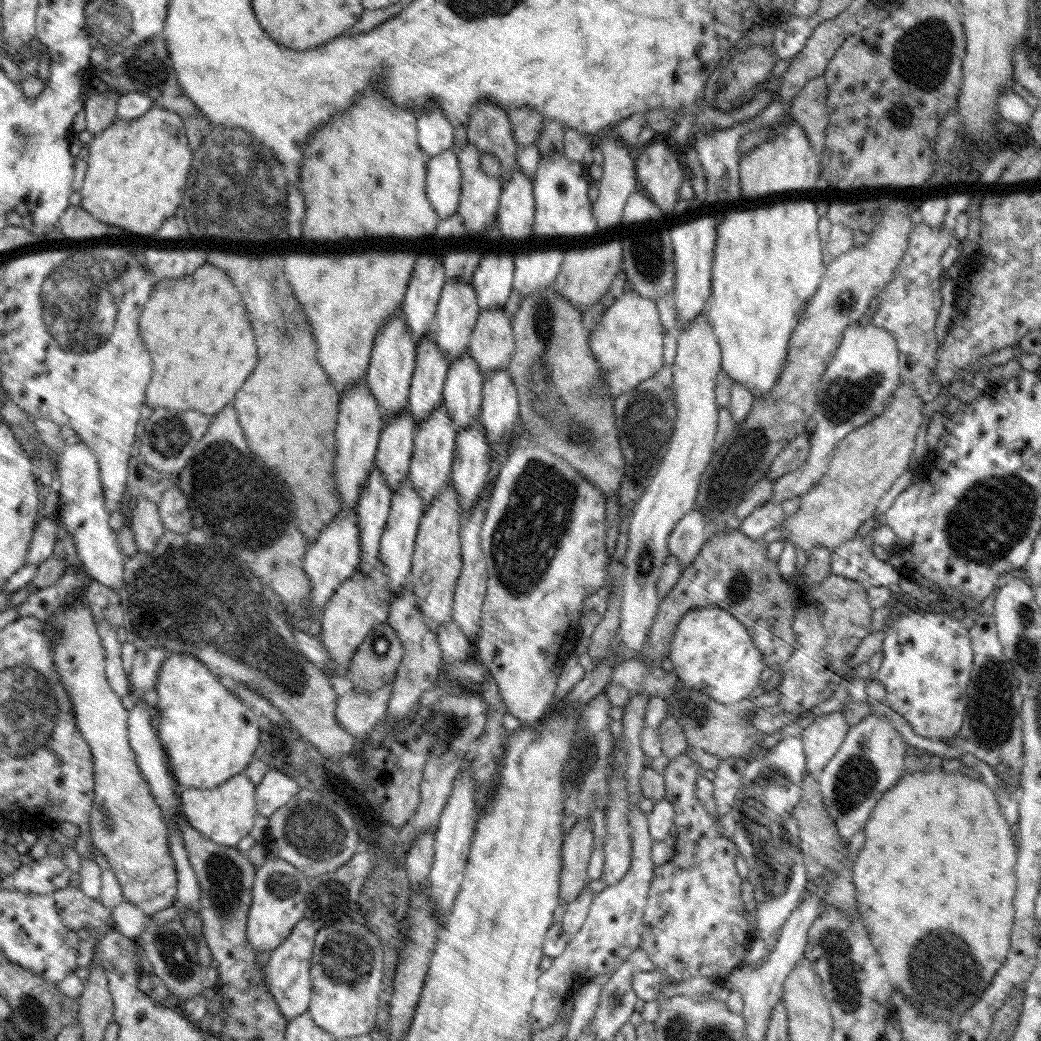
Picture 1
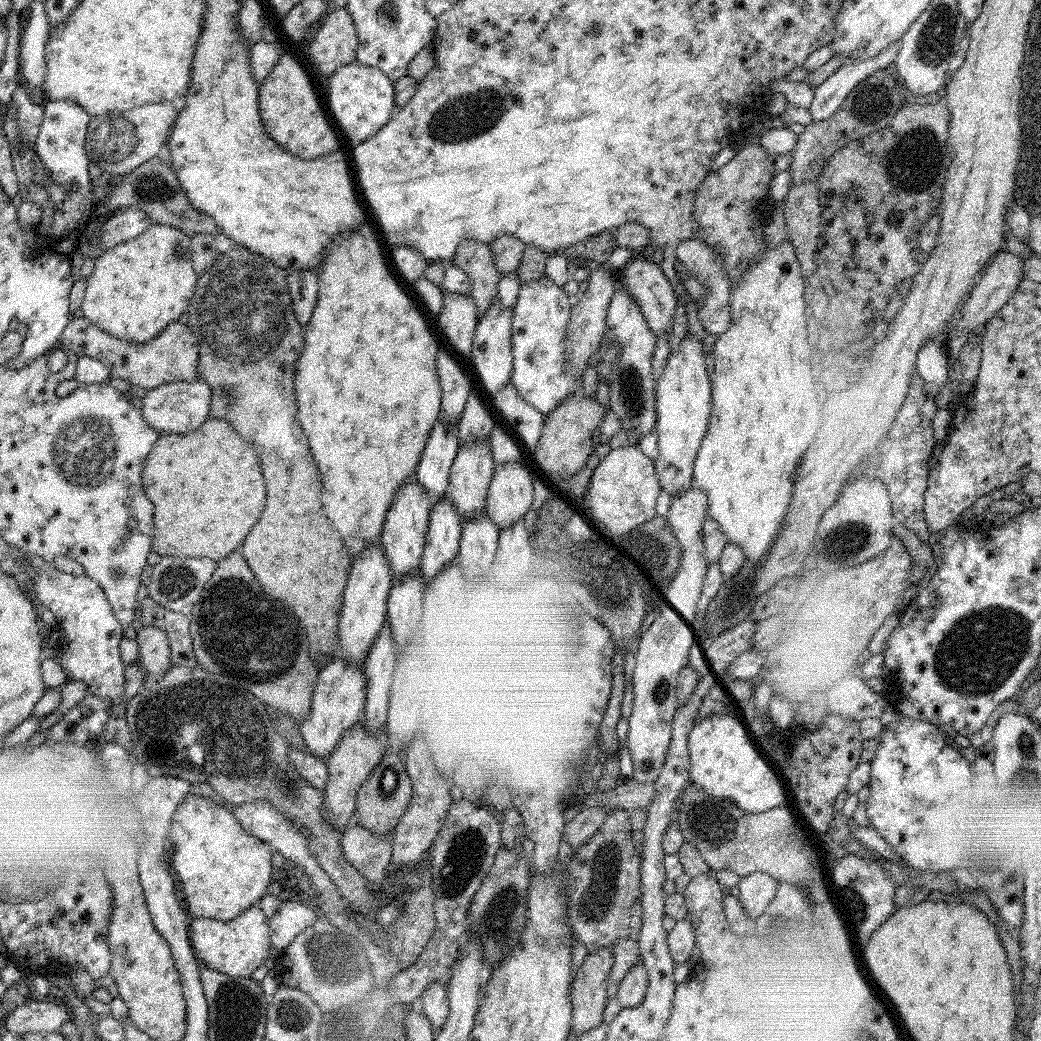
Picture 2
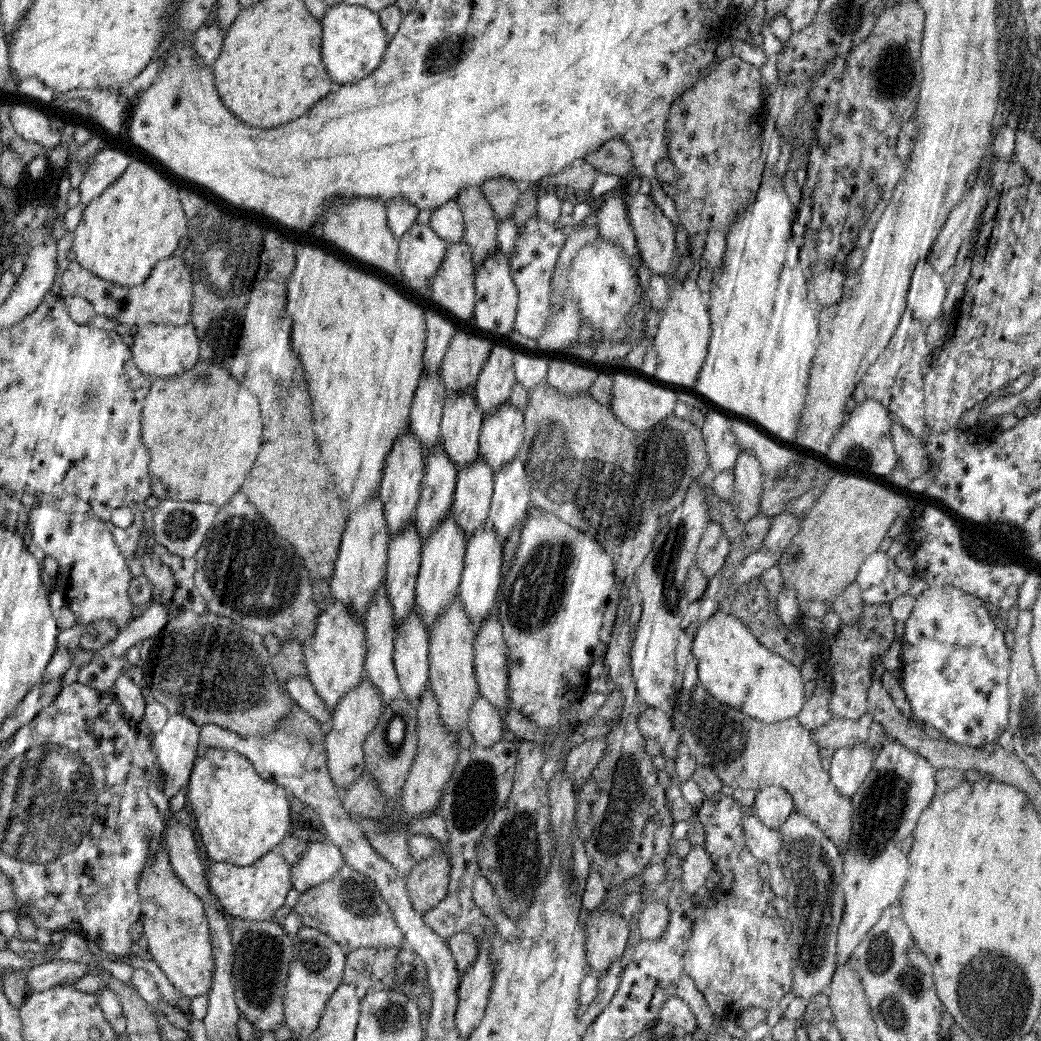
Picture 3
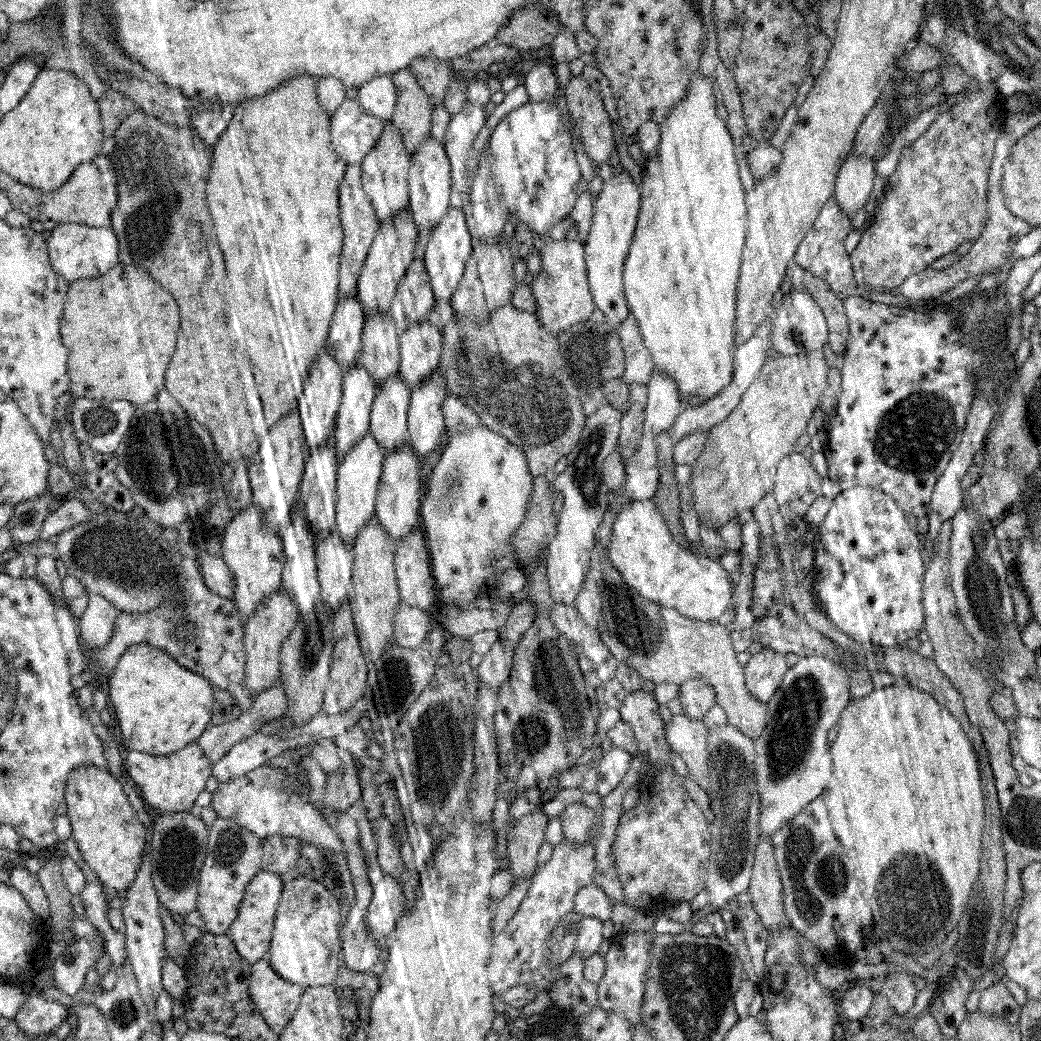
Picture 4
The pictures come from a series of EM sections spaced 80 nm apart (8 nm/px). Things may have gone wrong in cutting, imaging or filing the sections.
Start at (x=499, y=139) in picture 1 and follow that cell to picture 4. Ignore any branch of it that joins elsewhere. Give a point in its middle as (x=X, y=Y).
(x=413, y=114)

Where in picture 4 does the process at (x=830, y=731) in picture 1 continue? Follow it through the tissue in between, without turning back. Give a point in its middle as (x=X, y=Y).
(x=766, y=670)

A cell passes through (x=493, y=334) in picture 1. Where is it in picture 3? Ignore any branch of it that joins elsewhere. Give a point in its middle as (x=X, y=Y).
(x=502, y=434)

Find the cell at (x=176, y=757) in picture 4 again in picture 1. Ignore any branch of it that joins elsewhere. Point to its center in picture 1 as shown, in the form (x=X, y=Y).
(x=225, y=815)

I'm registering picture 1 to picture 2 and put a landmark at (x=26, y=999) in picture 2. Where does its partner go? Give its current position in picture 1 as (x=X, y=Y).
(x=15, y=864)

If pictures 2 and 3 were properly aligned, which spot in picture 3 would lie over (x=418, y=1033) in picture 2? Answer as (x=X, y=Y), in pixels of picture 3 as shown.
(x=443, y=967)

